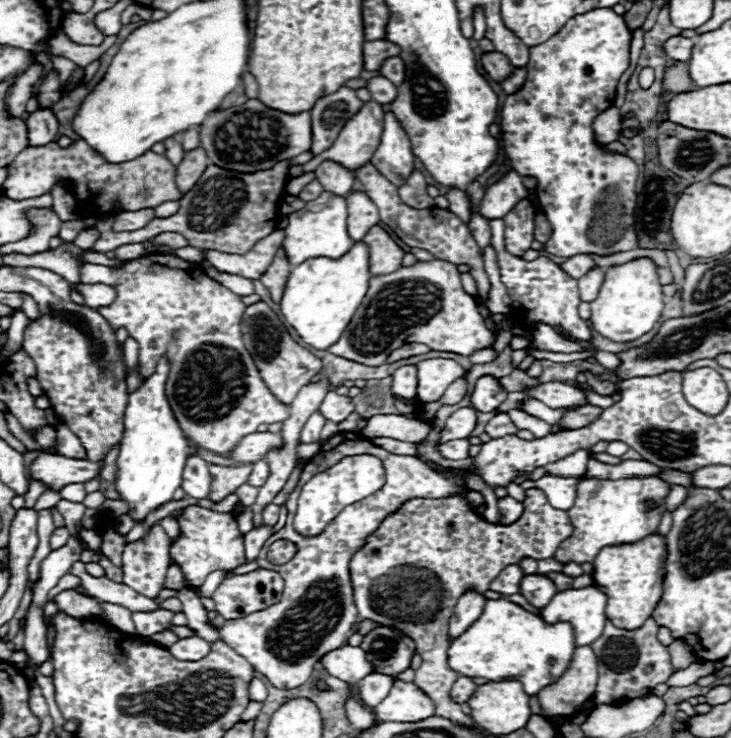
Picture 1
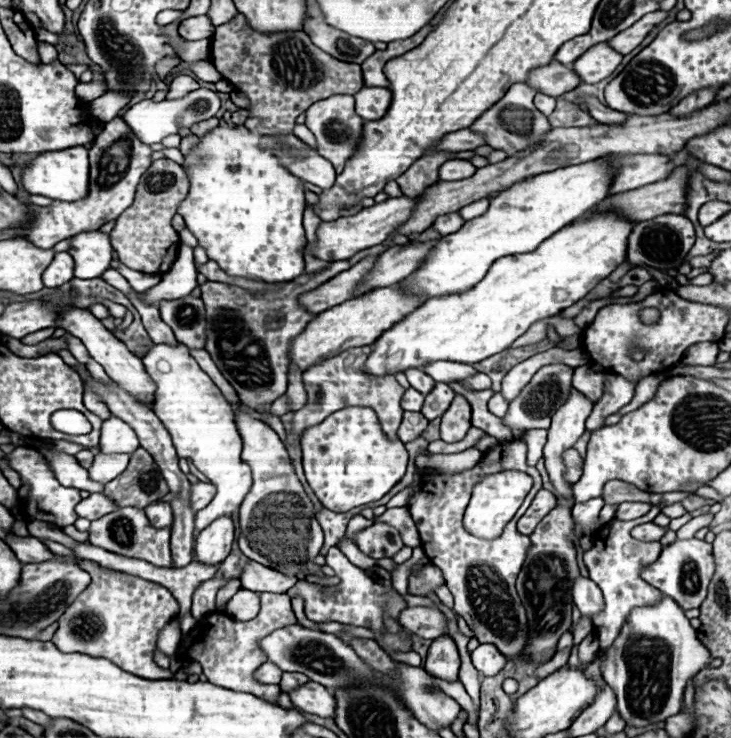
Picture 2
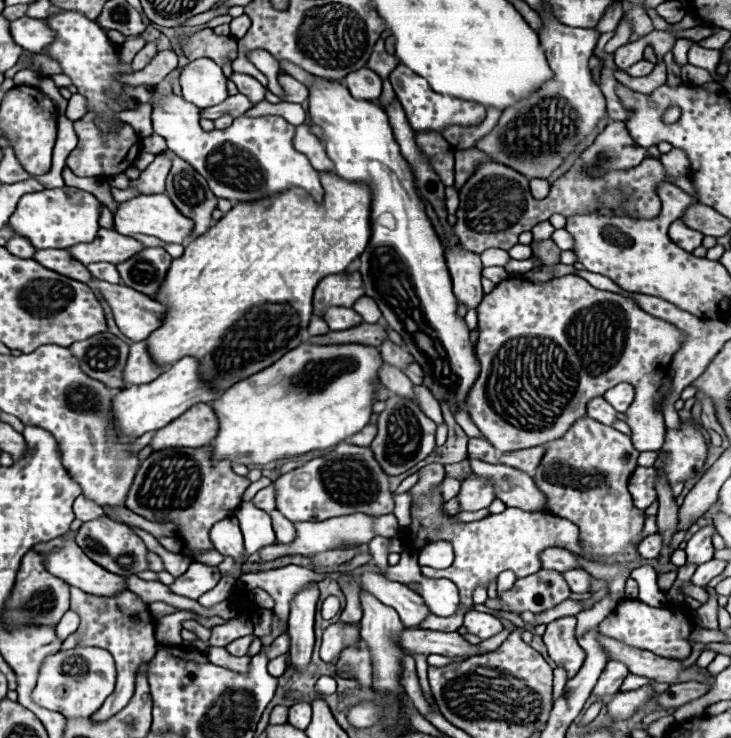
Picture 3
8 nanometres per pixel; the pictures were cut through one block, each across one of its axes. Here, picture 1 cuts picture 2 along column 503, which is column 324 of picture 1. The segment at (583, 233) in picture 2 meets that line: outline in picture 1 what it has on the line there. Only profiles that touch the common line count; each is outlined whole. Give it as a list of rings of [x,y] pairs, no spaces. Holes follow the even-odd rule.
[[[356,242],[354,248],[344,254],[344,258],[310,258],[296,266],[284,286],[284,296],[280,300],[280,310],[284,320],[298,332],[298,336],[316,350],[328,350],[336,344],[350,324],[356,308],[360,306],[368,282],[368,250],[364,242]]]

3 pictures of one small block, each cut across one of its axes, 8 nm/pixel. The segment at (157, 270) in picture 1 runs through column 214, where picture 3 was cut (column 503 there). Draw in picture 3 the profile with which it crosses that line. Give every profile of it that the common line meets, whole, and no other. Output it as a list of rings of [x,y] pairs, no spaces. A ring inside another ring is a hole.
[[[568,274],[568,276],[562,276],[562,278],[554,278],[550,282],[542,282],[542,284],[532,284],[524,278],[508,278],[504,282],[500,282],[490,294],[484,296],[484,300],[480,302],[478,306],[478,328],[480,328],[480,334],[478,334],[478,342],[476,342],[476,358],[480,362],[480,374],[472,386],[472,390],[468,392],[468,398],[466,398],[466,410],[472,418],[472,422],[480,428],[480,432],[484,434],[484,438],[500,452],[516,452],[516,450],[524,450],[524,448],[532,448],[532,446],[540,446],[540,444],[546,444],[554,438],[560,438],[578,418],[584,418],[586,416],[586,404],[596,398],[596,396],[602,396],[608,388],[616,386],[618,383],[627,382],[632,384],[635,388],[635,399],[625,412],[627,416],[626,423],[631,429],[631,441],[635,449],[639,452],[649,450],[650,452],[658,452],[664,444],[664,432],[666,432],[666,426],[664,426],[664,416],[660,414],[658,410],[658,402],[662,398],[660,390],[662,390],[662,384],[664,384],[664,378],[668,374],[668,366],[672,362],[672,356],[678,352],[678,348],[684,344],[686,336],[682,330],[678,330],[674,324],[662,320],[662,318],[656,318],[656,316],[650,316],[648,312],[644,312],[636,300],[628,298],[628,296],[622,296],[622,294],[614,294],[614,292],[606,292],[606,290],[598,290],[594,288],[590,282],[586,282],[584,278],[580,276],[574,276],[574,274]]]

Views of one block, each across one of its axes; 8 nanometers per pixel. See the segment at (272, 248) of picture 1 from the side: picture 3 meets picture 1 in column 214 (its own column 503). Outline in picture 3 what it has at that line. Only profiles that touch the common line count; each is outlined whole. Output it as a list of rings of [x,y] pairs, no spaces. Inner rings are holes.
[[[496,248],[484,250],[480,256],[482,256],[482,264],[484,264],[484,266],[506,266],[506,264],[512,260],[508,252],[496,250]]]

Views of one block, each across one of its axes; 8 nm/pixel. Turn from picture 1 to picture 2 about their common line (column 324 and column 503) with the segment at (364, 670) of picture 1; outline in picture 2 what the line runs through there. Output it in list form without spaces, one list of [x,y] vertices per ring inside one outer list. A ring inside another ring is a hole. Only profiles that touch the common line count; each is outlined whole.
[[[480,644],[474,652],[472,652],[472,664],[476,666],[476,670],[482,676],[496,676],[500,674],[500,670],[504,670],[506,666],[506,656],[500,654],[500,650],[492,644]]]

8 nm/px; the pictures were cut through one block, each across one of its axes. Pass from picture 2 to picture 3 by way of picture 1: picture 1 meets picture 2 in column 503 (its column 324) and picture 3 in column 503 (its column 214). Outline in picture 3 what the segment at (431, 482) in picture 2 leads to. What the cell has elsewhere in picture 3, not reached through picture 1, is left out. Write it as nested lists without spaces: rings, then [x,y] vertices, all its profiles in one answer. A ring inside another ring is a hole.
[[[472,610],[464,616],[464,628],[482,640],[488,640],[504,630],[504,626],[498,618],[490,616],[486,612],[476,612],[476,610]]]

